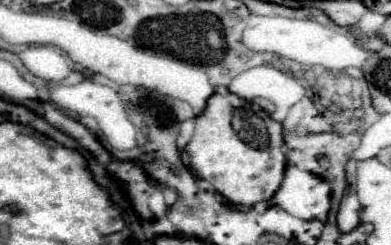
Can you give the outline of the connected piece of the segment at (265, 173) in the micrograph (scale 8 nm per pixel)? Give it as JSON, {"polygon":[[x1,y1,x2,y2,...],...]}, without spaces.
{"polygon":[[215,92,209,98,203,116,195,118,195,132,187,144,191,154,191,168,199,178,213,184,235,206,253,206,257,202,271,200,283,180,287,158,283,154,281,124,269,116,251,114,235,118,235,108,249,108,245,100,231,92]]}

